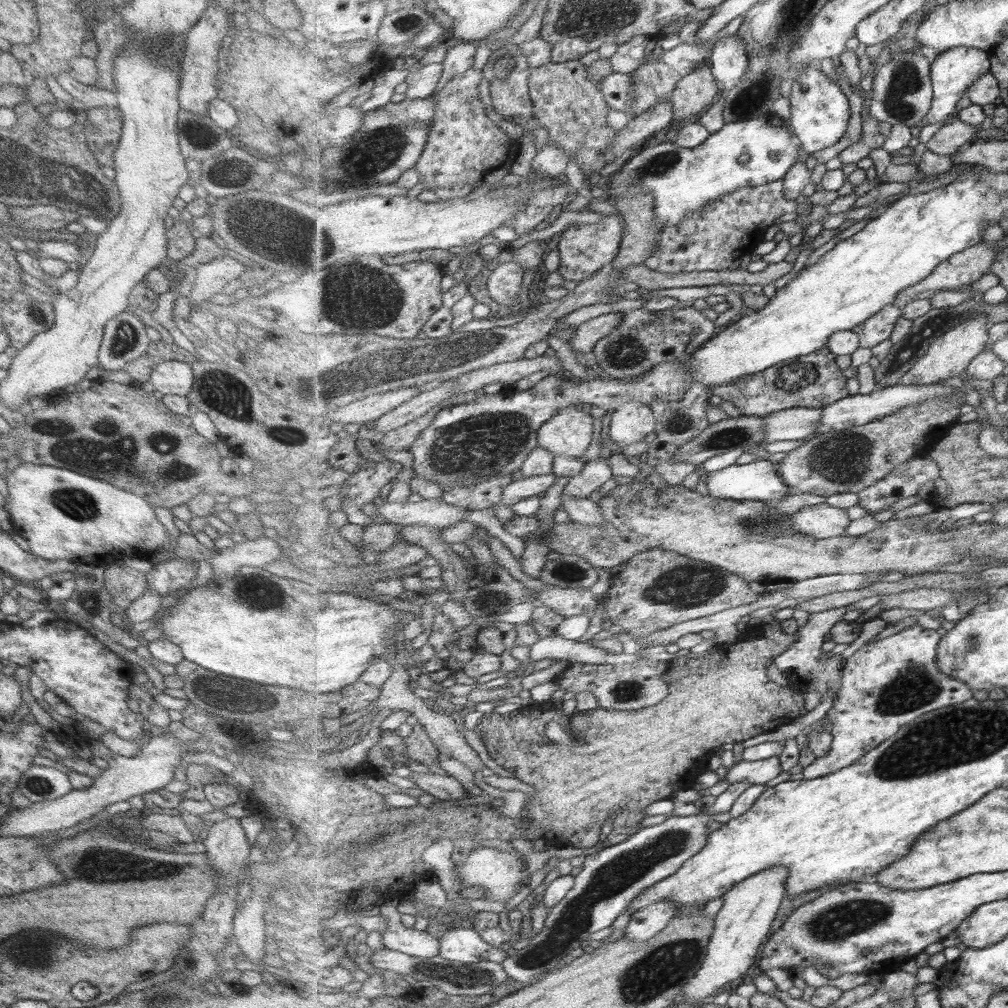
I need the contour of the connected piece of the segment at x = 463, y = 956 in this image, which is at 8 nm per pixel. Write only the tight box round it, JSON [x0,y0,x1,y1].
[440,926,511,964]

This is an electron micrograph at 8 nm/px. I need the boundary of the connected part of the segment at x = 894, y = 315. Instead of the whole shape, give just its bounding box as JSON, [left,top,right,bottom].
[854,306,902,348]

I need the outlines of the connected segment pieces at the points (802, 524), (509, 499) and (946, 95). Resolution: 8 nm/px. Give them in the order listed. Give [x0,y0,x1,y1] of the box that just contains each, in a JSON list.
[[792,503,851,539],[500,473,557,506],[923,46,992,126]]

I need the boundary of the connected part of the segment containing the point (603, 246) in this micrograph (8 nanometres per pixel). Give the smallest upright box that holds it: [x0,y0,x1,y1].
[554,215,624,283]

